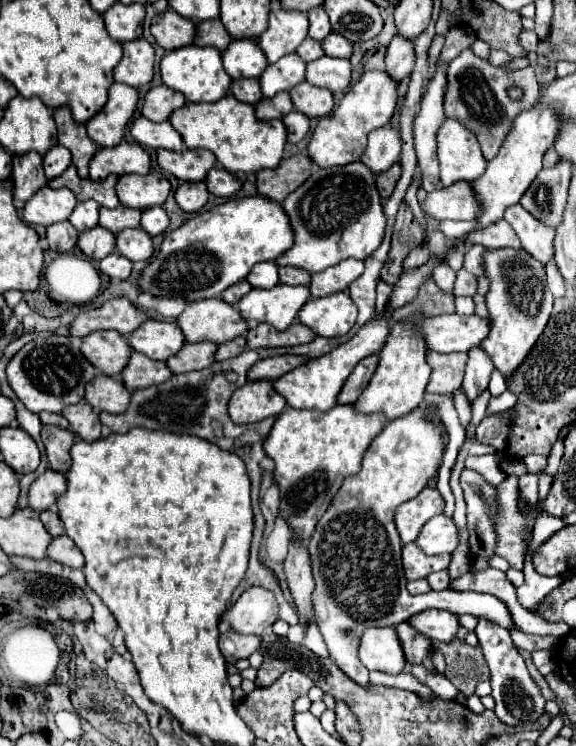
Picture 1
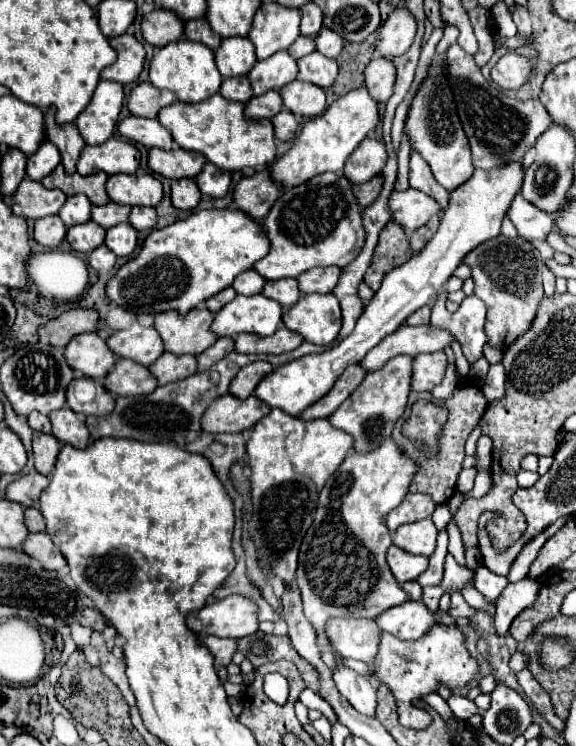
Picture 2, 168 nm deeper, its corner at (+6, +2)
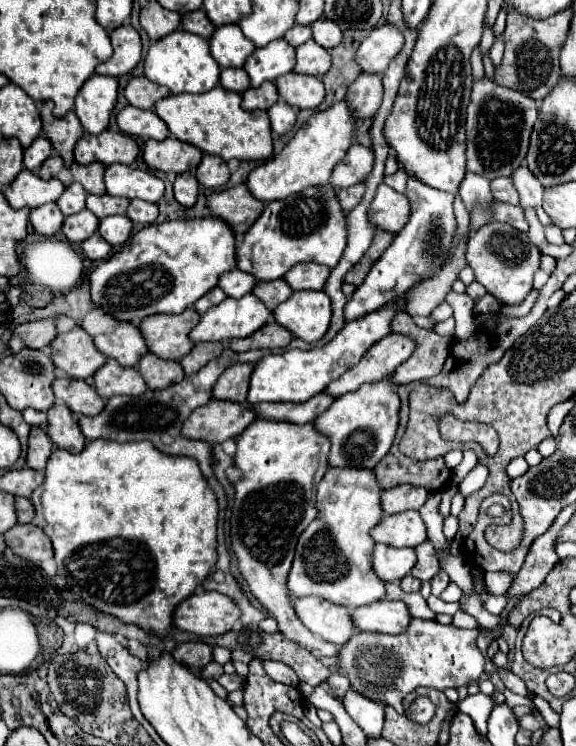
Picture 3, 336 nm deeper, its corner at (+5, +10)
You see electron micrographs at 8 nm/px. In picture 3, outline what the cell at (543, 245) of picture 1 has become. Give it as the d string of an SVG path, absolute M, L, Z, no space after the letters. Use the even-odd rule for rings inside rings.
M526 165L518 167L512 173L514 185L520 193L520 207L528 209L528 207L540 207L542 205L542 197L544 197L544 187L540 185L540 181L530 173L530 169Z

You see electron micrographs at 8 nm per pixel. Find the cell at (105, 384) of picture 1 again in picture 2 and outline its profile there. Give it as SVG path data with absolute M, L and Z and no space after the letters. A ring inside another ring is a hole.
M97 381L95 383L95 399L91 403L79 403L77 397L75 397L75 387L73 383L67 387L67 407L73 409L75 413L83 413L85 417L89 415L95 415L95 417L105 417L113 411L113 405L115 405L115 399L109 397L109 393L105 393L105 387Z

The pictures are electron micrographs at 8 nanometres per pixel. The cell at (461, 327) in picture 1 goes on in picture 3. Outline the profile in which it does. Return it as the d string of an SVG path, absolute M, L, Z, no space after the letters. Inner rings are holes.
M390 333L376 341L360 359L360 363L332 381L326 391L334 397L340 397L348 391L356 391L364 383L380 381L382 377L390 375L402 361L406 361L410 353L414 353L414 339L402 333Z

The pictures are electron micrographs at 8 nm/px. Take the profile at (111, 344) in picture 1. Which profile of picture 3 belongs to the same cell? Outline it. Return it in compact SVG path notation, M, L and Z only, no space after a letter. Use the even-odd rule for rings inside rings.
M80 325L52 341L50 357L60 371L74 379L90 379L106 363L106 355L98 353L94 339Z

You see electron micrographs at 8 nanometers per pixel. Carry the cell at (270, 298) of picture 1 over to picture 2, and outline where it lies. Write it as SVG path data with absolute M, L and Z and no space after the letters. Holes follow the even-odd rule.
M261 293L253 297L237 295L225 305L211 323L217 337L235 337L237 333L255 333L261 337L273 335L281 325L283 309L277 301L265 299Z

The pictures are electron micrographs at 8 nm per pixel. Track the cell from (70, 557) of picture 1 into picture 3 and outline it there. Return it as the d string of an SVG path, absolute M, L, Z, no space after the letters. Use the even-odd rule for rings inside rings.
M32 523L12 527L8 533L4 533L4 539L6 539L6 545L26 561L40 563L44 559L54 557L50 539L46 537L46 533L42 533L42 529L38 529Z

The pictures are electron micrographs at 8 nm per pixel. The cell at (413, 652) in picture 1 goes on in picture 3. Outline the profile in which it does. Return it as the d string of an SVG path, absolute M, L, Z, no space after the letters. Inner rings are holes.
M414 619L400 635L384 635L374 631L356 633L338 653L336 661L348 673L350 685L366 697L392 705L404 713L402 699L416 687L460 687L470 685L484 673L484 655L476 645L478 629L460 629L438 621Z

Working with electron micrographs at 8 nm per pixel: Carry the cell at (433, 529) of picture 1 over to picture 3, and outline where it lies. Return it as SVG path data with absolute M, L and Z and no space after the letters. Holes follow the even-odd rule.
M418 511L396 513L384 517L372 531L376 543L386 543L394 547L418 547L422 541L428 539L426 523L422 521Z

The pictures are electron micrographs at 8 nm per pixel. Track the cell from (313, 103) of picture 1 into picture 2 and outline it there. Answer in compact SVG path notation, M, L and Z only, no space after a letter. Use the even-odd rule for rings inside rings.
M291 81L281 87L283 107L299 117L317 117L325 111L325 93L321 87L301 81Z

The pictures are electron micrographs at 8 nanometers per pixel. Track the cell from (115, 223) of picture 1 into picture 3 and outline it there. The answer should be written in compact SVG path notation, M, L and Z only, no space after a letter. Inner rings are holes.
M112 195L86 197L86 209L90 209L98 219L104 219L108 215L122 215L126 213L128 205L130 205L130 199L124 199L124 197L112 197Z

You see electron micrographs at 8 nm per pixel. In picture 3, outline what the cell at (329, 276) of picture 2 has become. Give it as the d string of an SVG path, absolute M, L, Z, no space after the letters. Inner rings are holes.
M298 263L284 275L284 279L294 291L302 289L320 291L322 285L326 283L326 277L330 277L330 267L318 263Z

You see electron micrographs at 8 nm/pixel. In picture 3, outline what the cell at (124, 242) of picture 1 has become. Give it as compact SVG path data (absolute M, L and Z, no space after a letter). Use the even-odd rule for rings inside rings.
M112 215L100 221L98 233L114 247L124 245L132 233L132 221L126 215Z

